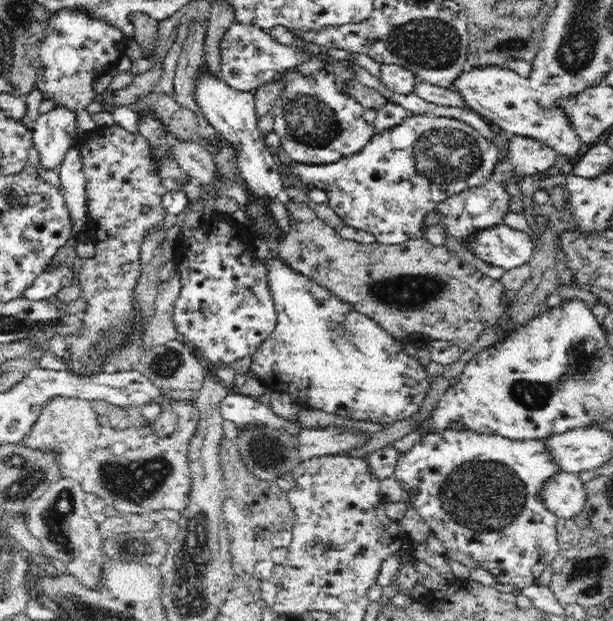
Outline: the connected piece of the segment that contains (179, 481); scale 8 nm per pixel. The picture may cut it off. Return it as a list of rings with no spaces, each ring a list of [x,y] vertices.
[[[57,397],[45,405],[39,423],[33,427],[33,433],[25,439],[24,446],[40,453],[51,453],[56,460],[60,478],[75,481],[84,492],[94,493],[107,505],[113,505],[119,514],[143,515],[165,509],[175,509],[182,513],[189,503],[192,486],[189,447],[191,439],[199,431],[200,423],[198,409],[186,403],[171,403],[162,407],[162,413],[151,425],[143,429],[115,432],[98,423],[90,401]]]

